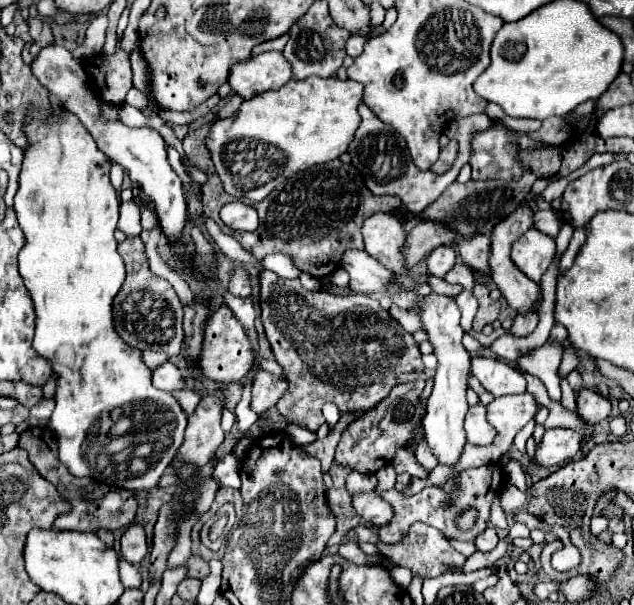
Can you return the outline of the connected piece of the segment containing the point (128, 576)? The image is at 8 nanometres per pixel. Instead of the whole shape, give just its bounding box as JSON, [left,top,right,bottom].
[119,560,142,588]

